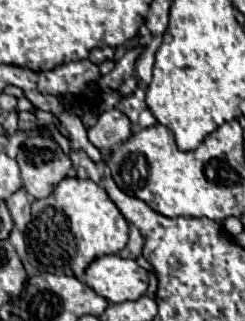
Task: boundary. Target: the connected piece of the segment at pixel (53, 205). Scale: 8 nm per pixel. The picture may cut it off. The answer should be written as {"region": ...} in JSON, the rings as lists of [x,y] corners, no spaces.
{"region":[[[62,179],[52,195],[32,203],[32,221],[26,227],[28,261],[40,271],[82,277],[84,269],[102,255],[118,253],[128,243],[128,221],[92,179]]]}

